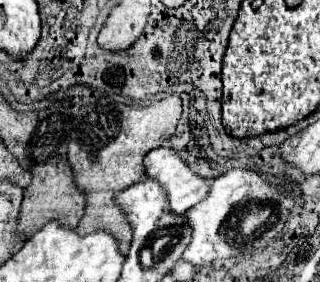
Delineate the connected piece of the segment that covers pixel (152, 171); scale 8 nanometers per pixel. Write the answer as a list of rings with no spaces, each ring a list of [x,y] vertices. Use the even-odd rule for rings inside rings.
[[[157,147],[145,157],[147,177],[157,179],[169,195],[171,211],[185,213],[209,195],[211,179],[191,169],[173,147]]]

